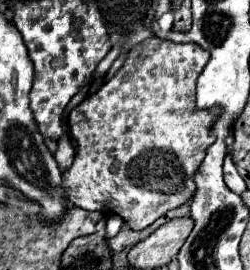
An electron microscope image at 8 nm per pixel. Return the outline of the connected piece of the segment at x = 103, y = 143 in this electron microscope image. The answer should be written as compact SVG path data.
M151 36L129 50L123 68L99 92L69 112L69 130L77 140L77 156L73 166L63 172L63 188L75 206L117 214L133 230L143 230L165 212L191 200L191 194L195 194L193 176L207 148L215 142L211 124L219 118L215 108L195 108L195 80L207 60L207 50L197 44L175 44Z

